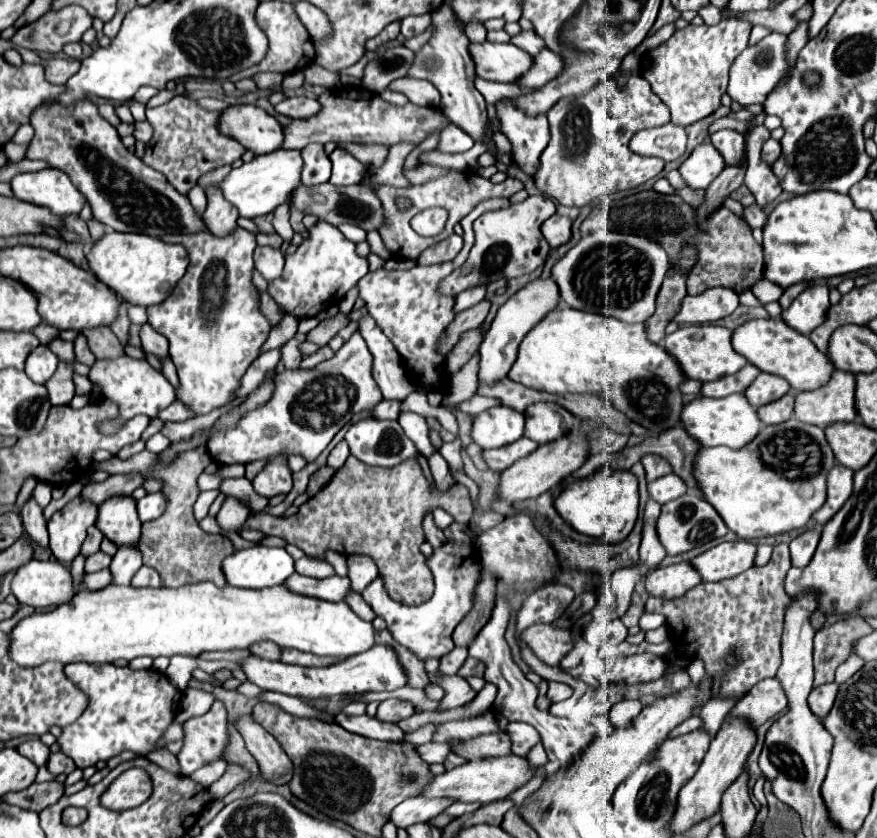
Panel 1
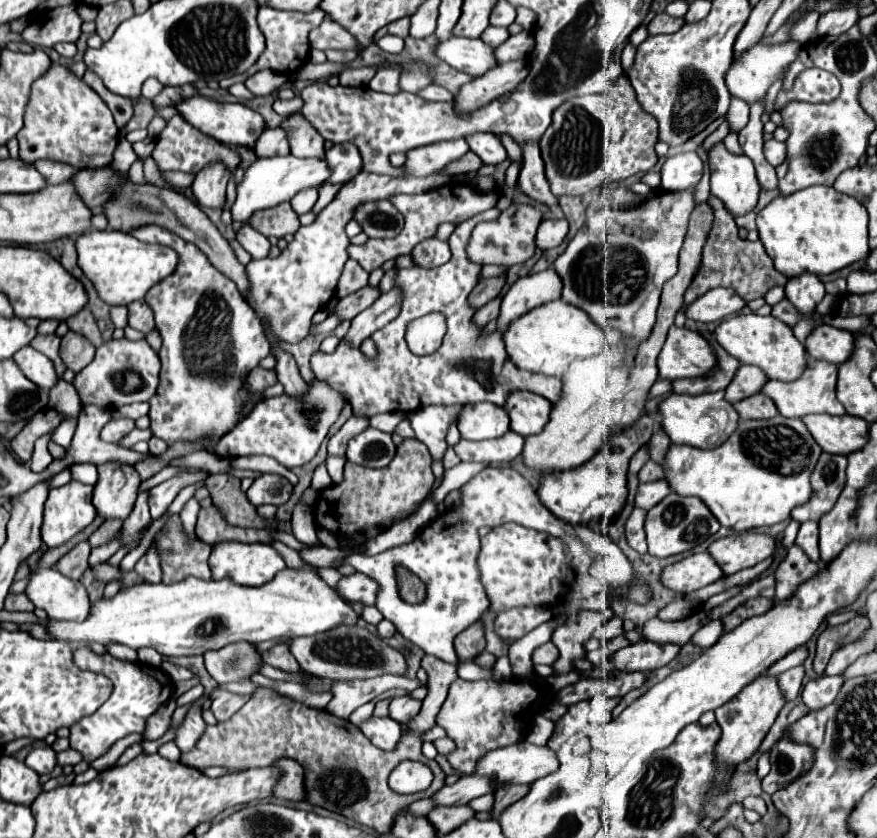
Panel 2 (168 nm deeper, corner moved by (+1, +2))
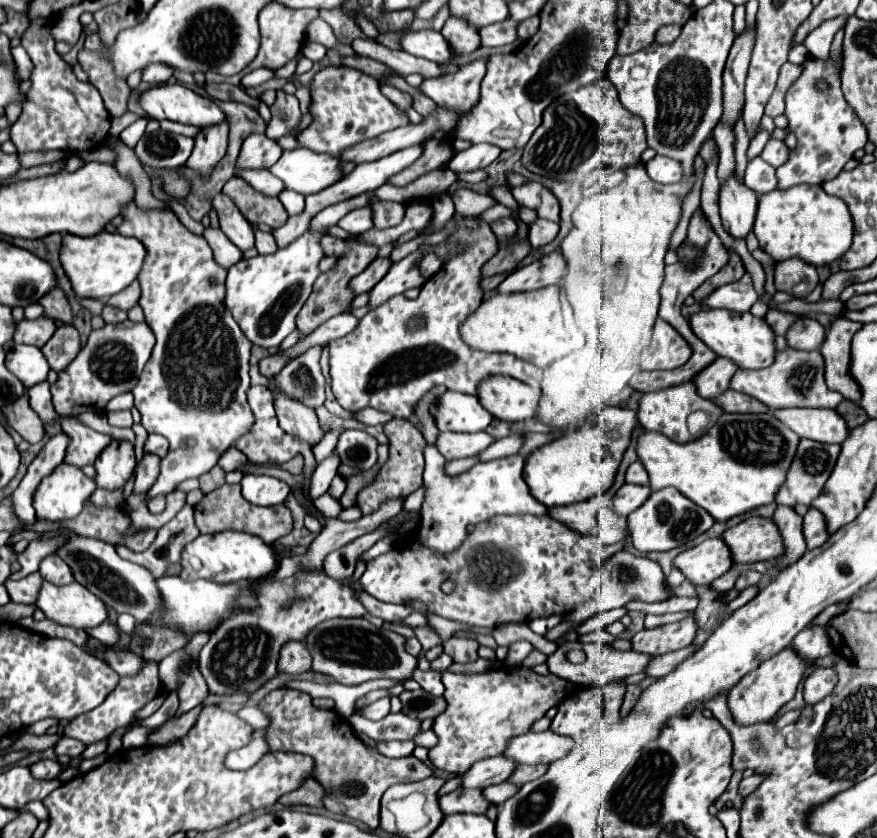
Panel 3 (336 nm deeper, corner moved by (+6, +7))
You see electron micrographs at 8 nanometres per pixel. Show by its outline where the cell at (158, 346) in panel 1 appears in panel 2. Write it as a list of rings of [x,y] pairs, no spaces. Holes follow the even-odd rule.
[[[139,299],[139,301],[133,301],[131,305],[127,305],[129,313],[127,313],[127,321],[133,329],[139,329],[143,333],[151,331],[155,327],[155,321],[153,321],[153,311],[149,309],[149,305]]]

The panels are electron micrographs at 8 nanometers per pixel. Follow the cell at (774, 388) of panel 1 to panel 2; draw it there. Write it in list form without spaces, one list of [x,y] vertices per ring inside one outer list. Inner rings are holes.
[[[741,365],[731,383],[725,387],[725,401],[741,401],[743,397],[749,397],[749,395],[755,395],[761,391],[761,387],[765,385],[767,377],[763,377],[763,371],[761,369],[755,369],[755,365]]]

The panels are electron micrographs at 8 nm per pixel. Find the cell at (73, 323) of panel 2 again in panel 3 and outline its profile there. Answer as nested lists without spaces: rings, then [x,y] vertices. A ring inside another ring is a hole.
[[[54,288],[50,294],[46,294],[40,304],[46,310],[46,316],[50,316],[52,320],[60,320],[64,324],[72,324],[74,314],[72,314],[72,306],[64,294],[62,288]]]

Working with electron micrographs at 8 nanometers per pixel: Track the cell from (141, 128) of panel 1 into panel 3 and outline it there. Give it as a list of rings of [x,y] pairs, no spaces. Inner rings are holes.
[[[140,118],[140,120],[136,120],[134,124],[130,124],[128,128],[124,128],[124,130],[120,132],[120,140],[122,140],[124,144],[128,144],[128,148],[134,150],[134,144],[138,144],[138,140],[140,140],[142,134],[144,134],[146,122],[148,122],[146,118]]]

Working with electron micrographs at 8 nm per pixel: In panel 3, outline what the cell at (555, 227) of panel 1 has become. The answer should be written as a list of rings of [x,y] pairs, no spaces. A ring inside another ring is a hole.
[[[538,218],[536,222],[530,224],[530,230],[528,230],[528,240],[530,240],[530,246],[532,248],[540,248],[548,242],[552,242],[558,234],[558,224],[552,222],[552,220],[542,220]]]

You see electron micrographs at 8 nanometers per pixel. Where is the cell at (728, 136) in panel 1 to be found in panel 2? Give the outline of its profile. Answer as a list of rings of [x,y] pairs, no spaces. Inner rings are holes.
[[[723,143],[713,145],[707,155],[711,169],[711,195],[719,197],[733,217],[751,213],[761,191],[753,161],[745,155],[731,155]]]

